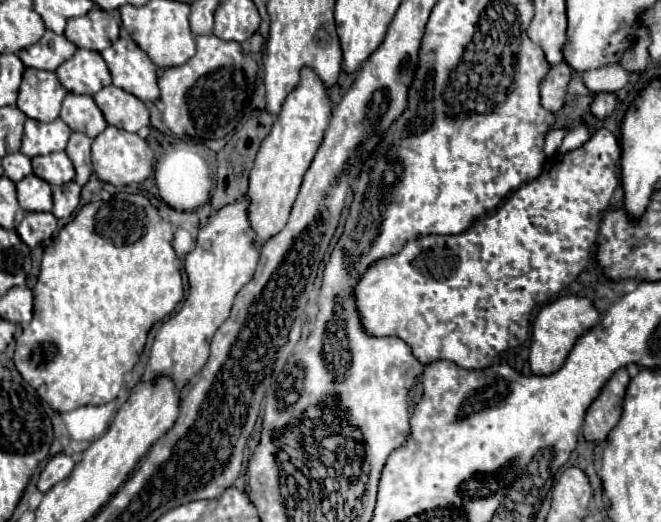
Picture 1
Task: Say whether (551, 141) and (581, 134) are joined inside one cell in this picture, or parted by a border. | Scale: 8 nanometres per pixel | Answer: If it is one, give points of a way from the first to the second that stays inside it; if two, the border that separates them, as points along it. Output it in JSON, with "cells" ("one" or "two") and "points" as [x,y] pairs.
{"cells":"two","points":[[557,153],[559,147],[561,146],[561,143],[563,142],[563,139],[569,134],[569,131],[571,131],[572,128]]}

